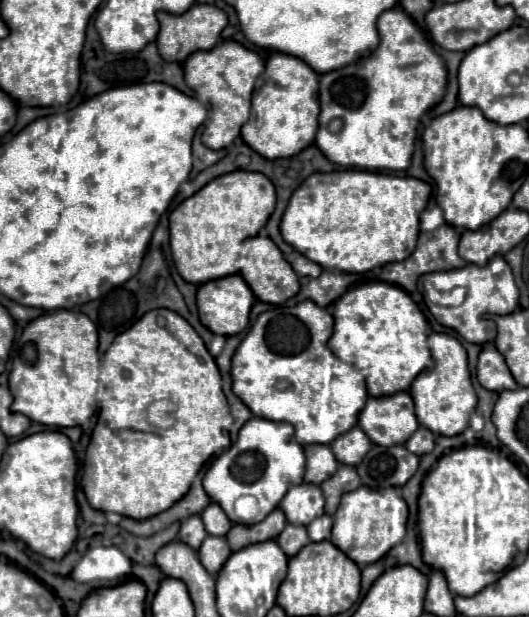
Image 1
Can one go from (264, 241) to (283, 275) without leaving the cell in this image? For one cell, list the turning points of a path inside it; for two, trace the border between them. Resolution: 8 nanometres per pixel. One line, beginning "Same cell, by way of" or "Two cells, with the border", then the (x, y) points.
Same cell, by way of (260, 265)

